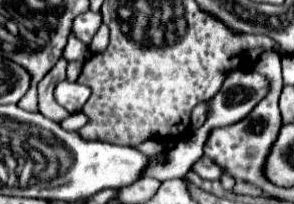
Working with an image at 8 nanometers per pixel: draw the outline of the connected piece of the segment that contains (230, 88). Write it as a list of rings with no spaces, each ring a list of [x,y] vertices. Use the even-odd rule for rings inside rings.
[[[237,70],[225,78],[221,90],[207,100],[209,112],[205,124],[227,126],[245,118],[253,106],[267,94],[267,80],[255,70]]]

